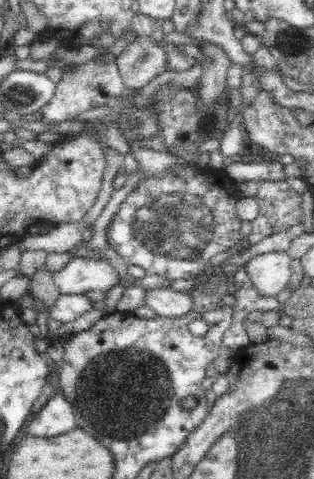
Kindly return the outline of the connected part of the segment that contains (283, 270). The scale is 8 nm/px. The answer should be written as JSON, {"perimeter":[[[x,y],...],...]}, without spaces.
{"perimeter":[[[271,250],[245,262],[245,271],[263,296],[277,296],[291,280],[291,257],[287,251]]]}

